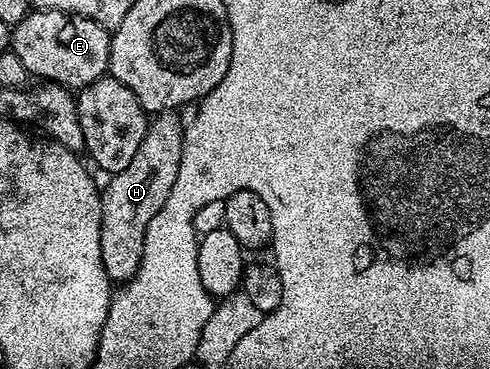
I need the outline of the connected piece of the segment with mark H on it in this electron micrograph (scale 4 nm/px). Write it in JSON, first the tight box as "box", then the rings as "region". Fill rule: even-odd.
{"box":[100,111,186,281],"region":[[[176,111],[153,114],[146,129],[146,137],[142,137],[142,145],[138,145],[138,153],[134,153],[130,165],[126,165],[126,169],[122,169],[118,174],[111,176],[111,178],[107,180],[109,182],[108,184],[103,184],[100,197],[100,204],[102,205],[102,233],[100,234],[100,244],[102,245],[102,265],[106,269],[109,280],[127,281],[131,279],[132,274],[136,272],[138,265],[142,261],[142,245],[146,241],[146,225],[150,225],[150,221],[154,221],[154,213],[158,213],[158,209],[162,209],[162,205],[166,205],[166,197],[170,197],[170,189],[174,189],[174,177],[178,177],[178,165],[182,161],[184,128],[186,126],[185,120],[180,120],[178,116],[179,114],[177,114]]]}

